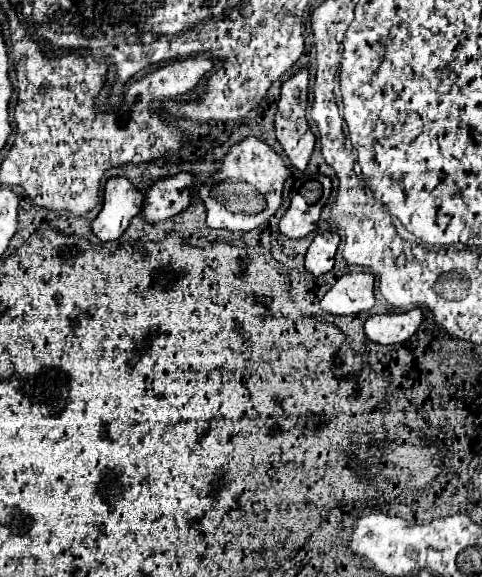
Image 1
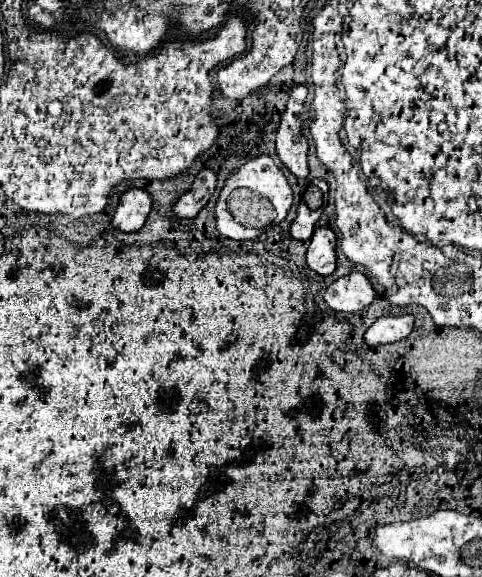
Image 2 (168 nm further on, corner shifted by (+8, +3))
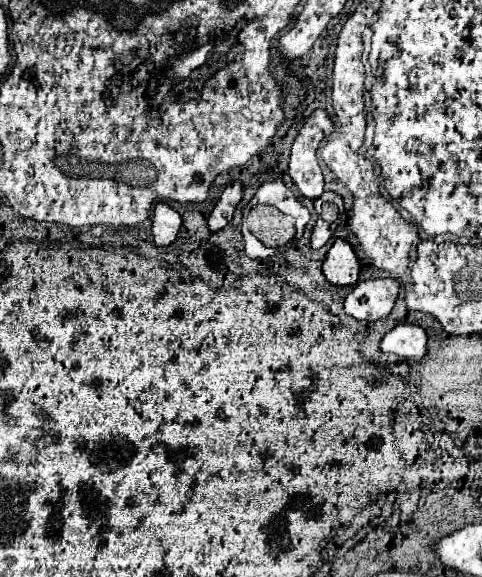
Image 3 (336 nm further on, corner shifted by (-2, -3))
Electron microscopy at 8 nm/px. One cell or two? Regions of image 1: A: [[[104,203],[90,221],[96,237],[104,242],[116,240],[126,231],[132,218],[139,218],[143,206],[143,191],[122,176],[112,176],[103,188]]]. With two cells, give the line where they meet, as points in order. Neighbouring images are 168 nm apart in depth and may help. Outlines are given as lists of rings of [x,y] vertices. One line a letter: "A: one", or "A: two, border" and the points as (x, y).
A: one

